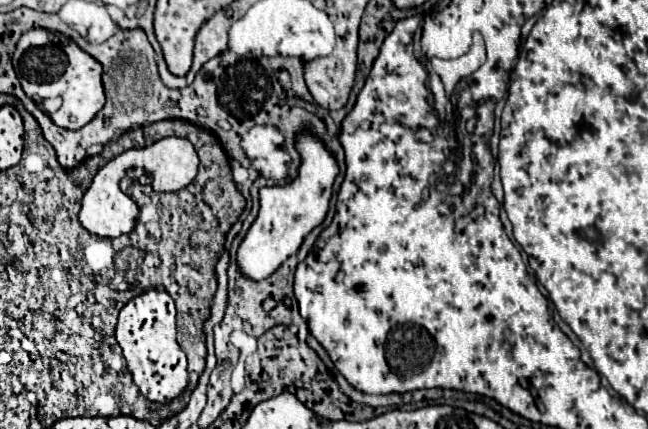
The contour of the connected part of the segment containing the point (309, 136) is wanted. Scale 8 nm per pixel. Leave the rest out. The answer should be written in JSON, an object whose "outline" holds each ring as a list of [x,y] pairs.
{"outline":[[[303,129],[295,135],[295,149],[301,157],[297,177],[285,185],[259,189],[259,213],[237,249],[237,269],[251,281],[261,281],[275,273],[287,257],[297,253],[305,235],[313,227],[321,225],[327,215],[331,187],[339,173],[337,159],[309,129]]]}

